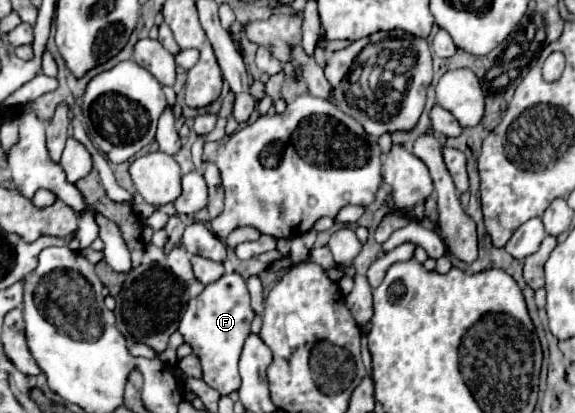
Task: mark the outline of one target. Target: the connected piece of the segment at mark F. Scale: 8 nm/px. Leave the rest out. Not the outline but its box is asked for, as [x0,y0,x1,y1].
[178,272,254,394]

